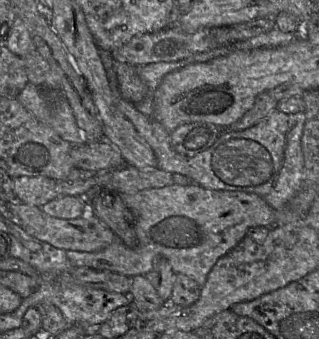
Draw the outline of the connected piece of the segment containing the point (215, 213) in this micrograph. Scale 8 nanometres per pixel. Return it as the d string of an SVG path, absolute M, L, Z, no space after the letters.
M196 183L118 194L133 214L137 245L130 248L116 238L97 252L67 250L66 255L74 267L108 270L133 277L146 275L158 260L164 258L175 274L181 273L194 279L201 288L217 260L238 245L248 228L272 227L275 220L276 210L257 194L213 190Z

